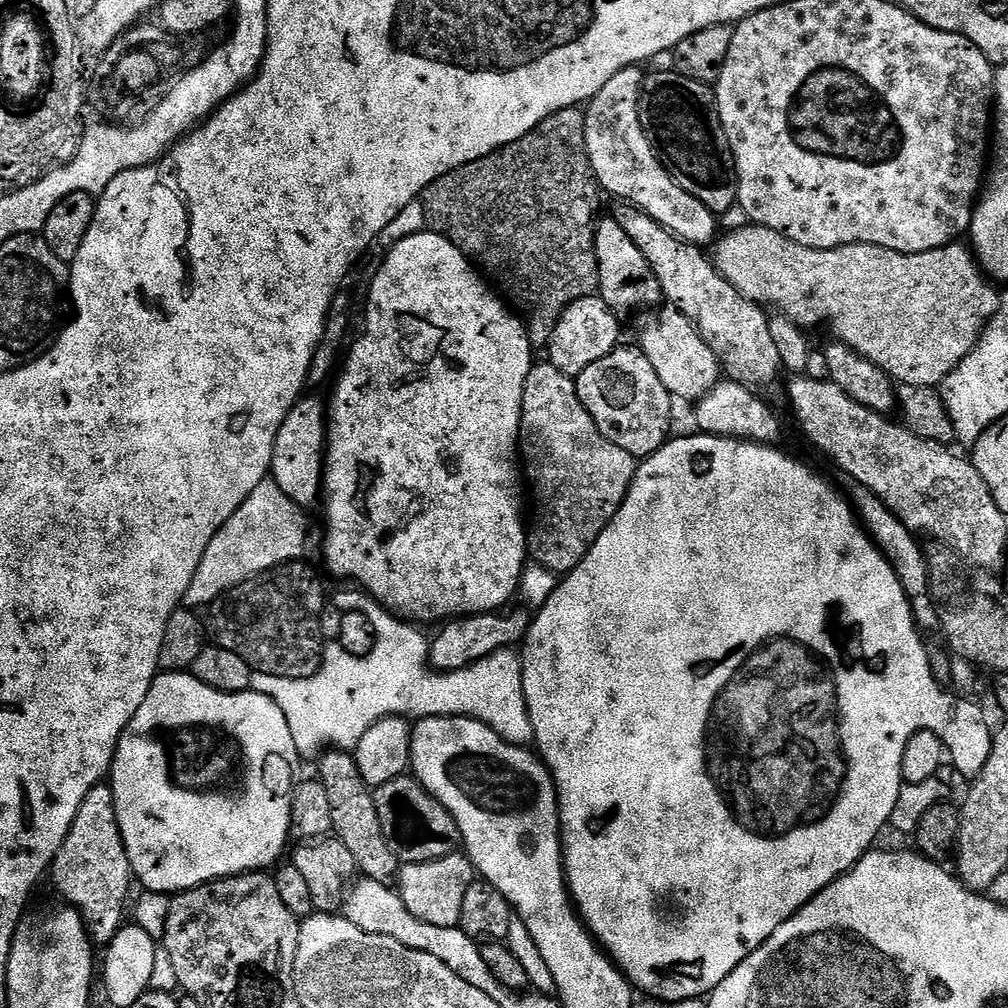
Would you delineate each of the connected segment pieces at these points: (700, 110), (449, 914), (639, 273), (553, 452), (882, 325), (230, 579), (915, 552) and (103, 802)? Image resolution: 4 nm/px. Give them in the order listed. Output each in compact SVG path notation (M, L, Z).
M649 71L640 91L640 121L646 138L654 146L662 166L686 190L694 194L702 206L723 214L738 204L736 194L736 163L726 130L716 113L716 98L707 84L699 84L681 72Z
M451 852L446 858L438 858L434 862L403 865L398 877L398 891L402 902L406 902L406 910L410 910L414 918L430 922L430 926L454 928L462 918L462 902L466 898L466 890L470 890L477 876L467 855Z
M601 219L595 229L594 250L600 275L598 295L620 314L632 312L635 308L655 309L664 300L664 291L654 270L650 270L650 262L646 262L642 250L638 250L638 246L630 242L626 230L622 230L616 220Z
M533 363L526 378L520 415L518 452L522 457L523 475L527 483L528 480L532 483L532 500L536 503L536 513L533 516L531 513L528 528L528 554L539 567L553 574L567 574L586 558L590 546L594 546L614 514L618 514L626 494L632 489L638 460L600 433L594 418L590 418L586 406L582 406L578 398L575 379L562 374L552 363L543 363Z
M761 224L745 225L725 236L723 233L715 241L714 263L720 274L745 298L785 316L800 329L810 330L819 324L828 328L833 341L850 346L859 356L874 362L897 385L935 389L976 349L984 328L1000 309L1001 289L996 289L999 287L977 264L975 255L960 242L922 254L902 254L873 244L814 250L798 246L798 242Z
M274 479L263 480L254 486L254 494L234 510L230 522L210 538L210 546L206 546L206 554L202 554L202 562L198 562L198 570L194 570L194 582L190 582L190 590L186 590L183 607L188 610L204 610L222 594L237 588L242 582L262 574L266 570L276 568L280 564L291 564L305 559L304 547L308 544L308 520L304 517L305 509L296 504L282 491L282 486Z
M855 482L849 483L846 496L850 501L859 521L864 526L865 532L872 537L874 543L880 548L880 552L890 562L890 566L894 570L894 574L898 574L898 582L902 582L902 590L906 594L906 598L912 607L912 617L916 620L917 628L925 633L936 632L940 626L938 618L938 610L932 604L932 591L930 590L930 570L928 569L928 558L926 555L925 545L920 545L921 541L907 528L897 516L886 506L886 502L882 502L876 497L870 489Z
M107 783L97 784L86 794L63 846L52 860L50 880L51 876L57 890L68 899L65 901L87 924L88 935L97 945L107 946L125 923L124 903L128 900L128 887L134 884L130 858L124 852L116 821L114 794Z

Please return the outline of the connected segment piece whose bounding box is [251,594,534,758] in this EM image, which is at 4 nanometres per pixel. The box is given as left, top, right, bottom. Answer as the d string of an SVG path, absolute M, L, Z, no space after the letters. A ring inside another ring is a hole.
M360 594L351 611L364 612L370 622L374 622L376 641L374 650L368 656L346 654L338 642L325 647L324 660L320 664L318 674L305 680L290 678L274 678L270 674L255 673L252 677L251 691L266 694L286 714L286 726L290 726L290 734L294 738L294 746L301 757L313 758L329 750L354 750L358 742L362 742L362 734L370 730L380 720L388 716L405 718L423 718L425 716L468 716L472 720L481 720L490 730L494 730L501 738L511 744L528 746L533 743L534 733L530 714L524 697L523 661L513 649L504 649L480 659L477 663L460 671L437 672L428 663L429 637L419 632L419 627L405 622L399 615L393 614L372 596Z

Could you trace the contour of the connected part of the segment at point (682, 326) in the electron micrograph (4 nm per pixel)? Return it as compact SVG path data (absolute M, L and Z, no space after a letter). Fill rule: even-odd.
M664 306L653 311L649 316L652 317L649 318L648 325L640 332L638 347L641 352L646 354L646 358L650 358L650 366L654 366L658 378L662 381L662 386L666 386L666 390L677 401L695 402L702 399L706 394L710 394L710 390L714 390L714 386L719 384L722 379L722 365L716 356L716 351L696 333L696 327L678 309Z

